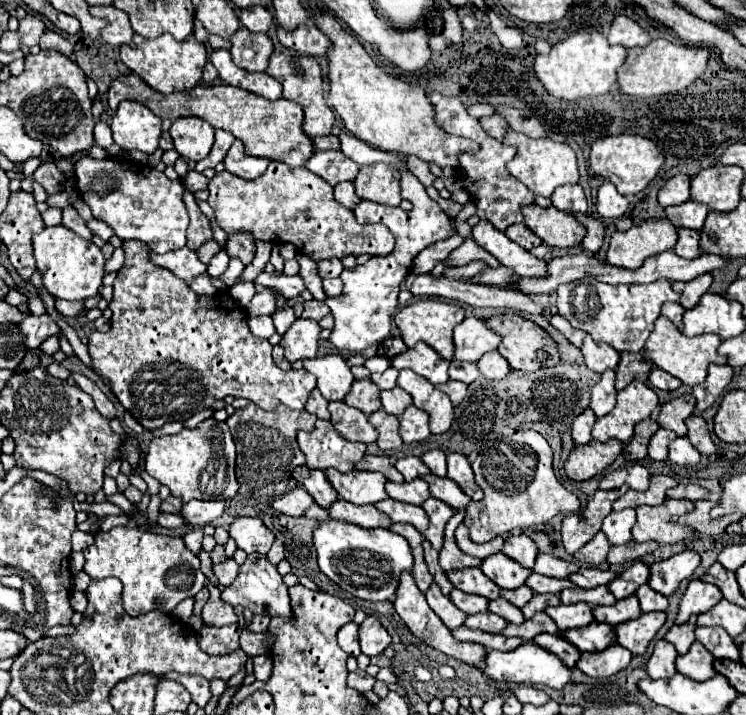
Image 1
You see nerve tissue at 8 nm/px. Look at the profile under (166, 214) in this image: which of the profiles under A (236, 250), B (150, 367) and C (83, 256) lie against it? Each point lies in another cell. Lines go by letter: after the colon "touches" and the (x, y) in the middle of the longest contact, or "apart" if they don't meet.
A: apart
B: touches (141, 241)
C: apart

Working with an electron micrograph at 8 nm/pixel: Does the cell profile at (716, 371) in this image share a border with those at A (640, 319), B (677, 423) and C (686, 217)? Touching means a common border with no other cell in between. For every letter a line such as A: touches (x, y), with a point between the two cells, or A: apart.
A: apart
B: touches (694, 402)
C: apart

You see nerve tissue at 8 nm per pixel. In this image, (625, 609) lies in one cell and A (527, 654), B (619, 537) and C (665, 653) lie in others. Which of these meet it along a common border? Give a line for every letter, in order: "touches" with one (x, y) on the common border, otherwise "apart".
A: apart
B: apart
C: apart

